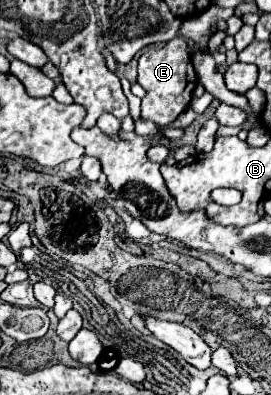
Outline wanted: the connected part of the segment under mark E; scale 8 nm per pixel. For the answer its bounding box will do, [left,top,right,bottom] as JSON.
[138,37,194,125]

